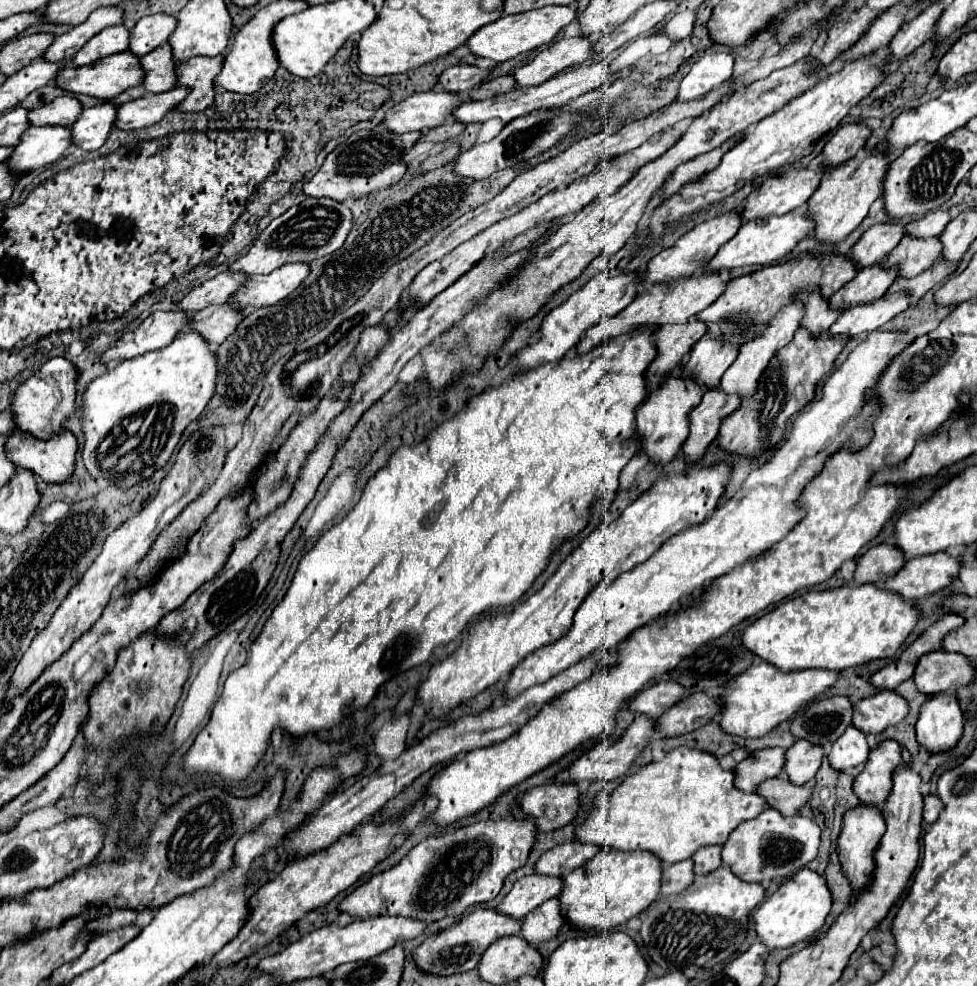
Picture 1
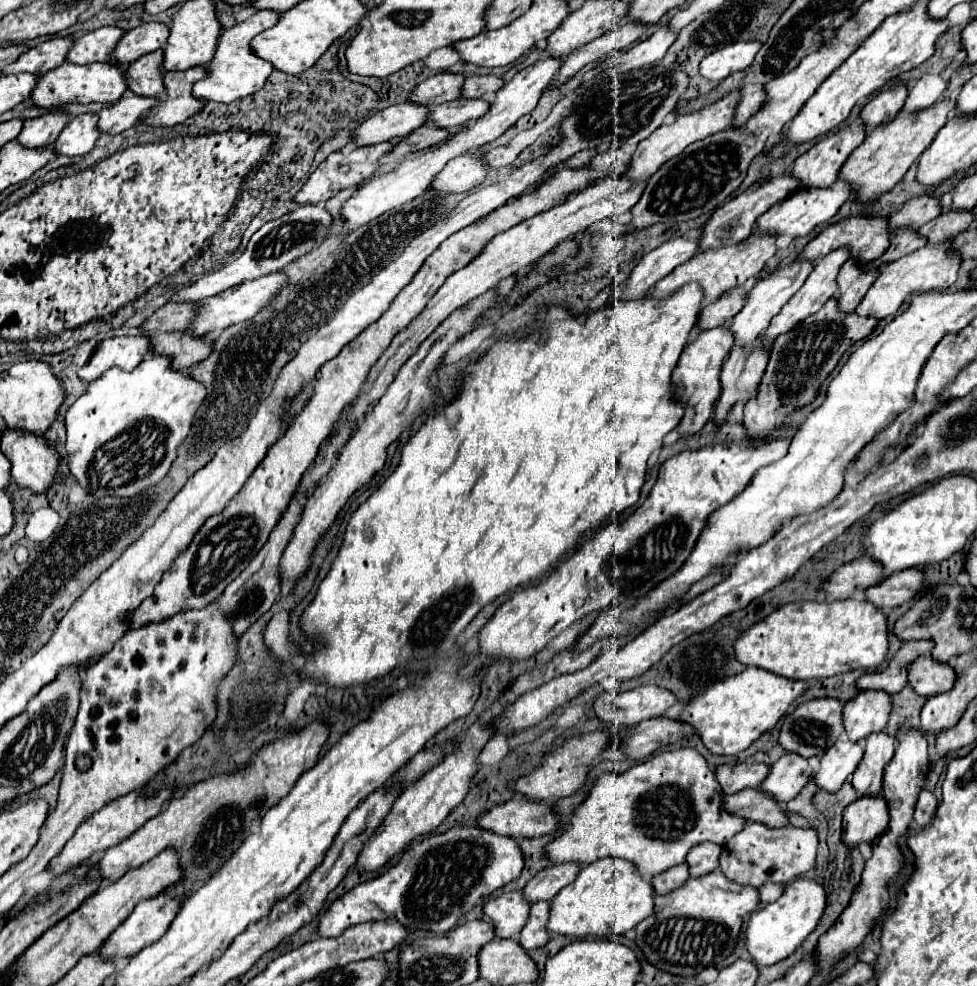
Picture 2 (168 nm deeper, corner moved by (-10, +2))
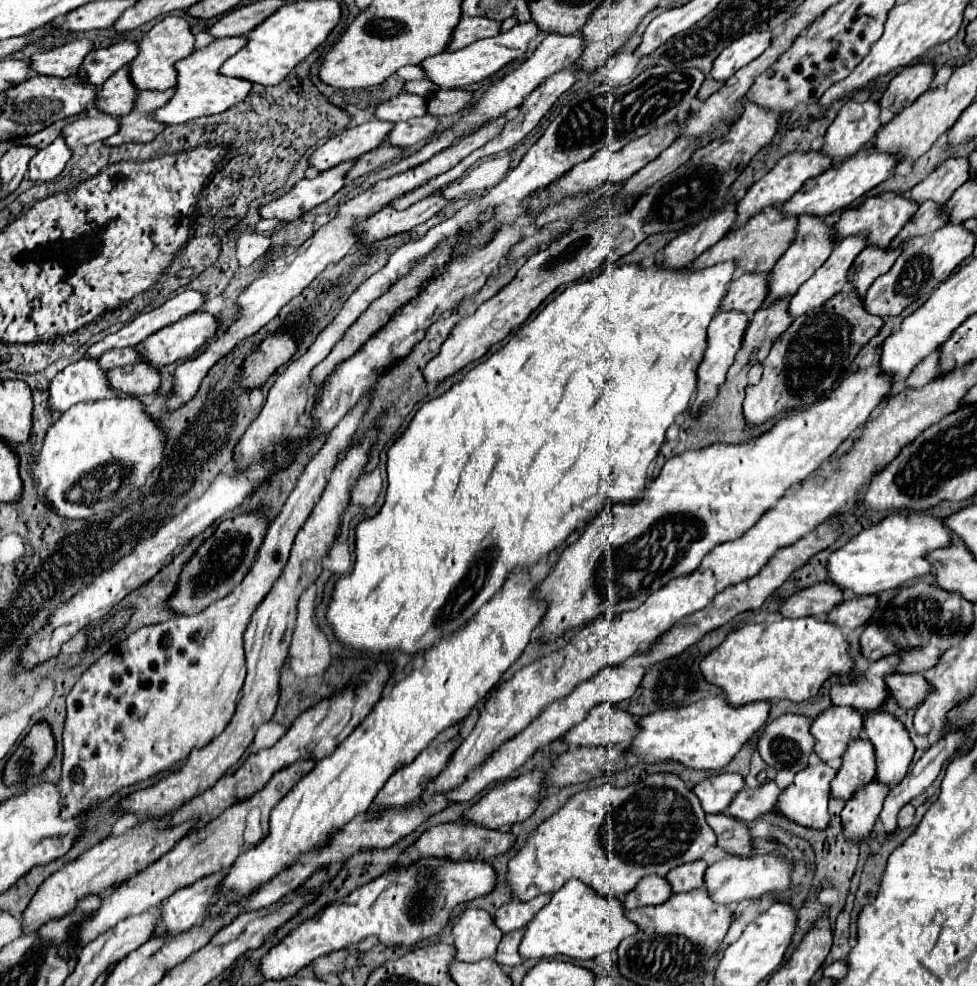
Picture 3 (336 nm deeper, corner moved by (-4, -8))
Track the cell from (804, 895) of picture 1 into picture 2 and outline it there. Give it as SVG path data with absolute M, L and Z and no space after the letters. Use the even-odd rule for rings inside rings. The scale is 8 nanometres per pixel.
M803 877L793 879L777 901L751 913L745 929L745 947L751 961L757 967L769 967L789 957L803 943L803 939L817 927L823 909L825 909L825 889L813 879Z

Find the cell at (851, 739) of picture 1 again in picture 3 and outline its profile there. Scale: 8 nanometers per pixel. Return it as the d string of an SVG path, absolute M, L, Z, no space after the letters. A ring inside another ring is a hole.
M817 761L813 765L809 765L807 769L799 771L793 779L793 783L783 791L783 795L779 797L779 805L777 811L783 813L785 817L789 817L791 821L805 825L805 827L813 827L813 829L825 829L829 825L829 811L827 811L827 803L831 799L831 781L835 779L837 769L829 767L825 761Z

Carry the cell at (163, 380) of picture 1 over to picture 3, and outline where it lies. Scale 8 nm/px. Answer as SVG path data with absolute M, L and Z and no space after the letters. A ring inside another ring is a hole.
M113 395L103 401L79 403L67 409L47 431L43 449L35 457L33 475L37 481L39 495L57 509L57 515L67 519L85 519L95 513L103 513L117 501L129 497L133 491L145 485L151 469L163 459L163 449L167 445L167 433L157 421L145 411L141 397L119 397Z

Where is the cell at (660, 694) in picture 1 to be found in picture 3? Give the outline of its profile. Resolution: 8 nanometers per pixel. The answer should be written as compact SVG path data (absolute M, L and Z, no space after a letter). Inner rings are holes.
M601 703L589 711L589 715L569 729L563 735L567 743L593 747L593 745L627 745L633 741L635 733L639 733L639 725L635 725L639 717L611 705Z

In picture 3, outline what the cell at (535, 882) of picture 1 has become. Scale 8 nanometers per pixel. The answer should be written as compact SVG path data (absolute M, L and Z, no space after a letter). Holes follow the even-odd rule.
M467 909L453 925L457 961L481 961L495 955L503 937L495 929L495 919L483 909Z

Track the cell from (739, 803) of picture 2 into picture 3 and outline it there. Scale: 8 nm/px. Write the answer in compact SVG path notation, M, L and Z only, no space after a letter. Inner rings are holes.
M713 813L707 815L707 823L717 835L717 845L727 853L749 855L753 851L753 837L749 825L743 825L743 821L727 817L727 813Z

